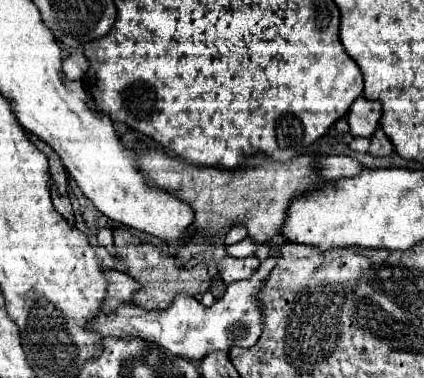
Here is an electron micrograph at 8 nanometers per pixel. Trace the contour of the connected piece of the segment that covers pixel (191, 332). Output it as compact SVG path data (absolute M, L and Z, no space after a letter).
M268 256L260 268L256 270L256 274L250 280L240 280L240 282L232 282L224 296L218 298L212 306L204 306L200 300L196 300L190 294L176 294L172 298L172 304L164 310L144 310L144 308L136 308L136 304L132 302L124 302L118 306L118 310L114 310L112 314L96 314L92 318L92 322L88 322L86 326L90 326L88 330L100 336L140 336L152 342L158 342L160 346L164 346L166 350L170 350L176 356L184 356L188 360L200 360L206 352L212 350L224 350L228 352L230 346L252 346L258 336L260 336L260 310L258 310L258 302L254 298L254 294L258 292L258 286L262 284L262 280L266 280L266 276L270 274L270 270L276 266L278 258Z

